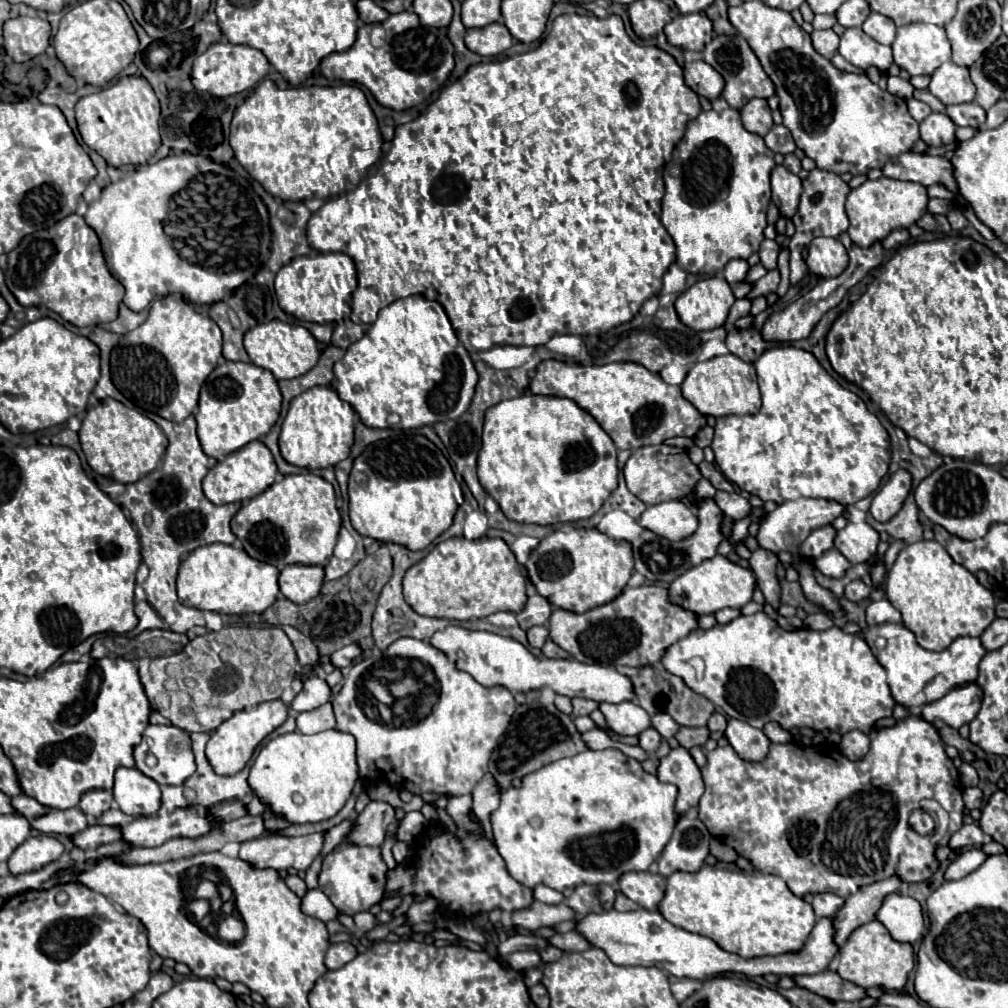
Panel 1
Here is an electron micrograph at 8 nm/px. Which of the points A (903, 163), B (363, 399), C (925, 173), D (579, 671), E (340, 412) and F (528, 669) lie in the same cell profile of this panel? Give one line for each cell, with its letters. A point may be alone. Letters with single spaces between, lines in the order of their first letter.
A C
B
D F
E

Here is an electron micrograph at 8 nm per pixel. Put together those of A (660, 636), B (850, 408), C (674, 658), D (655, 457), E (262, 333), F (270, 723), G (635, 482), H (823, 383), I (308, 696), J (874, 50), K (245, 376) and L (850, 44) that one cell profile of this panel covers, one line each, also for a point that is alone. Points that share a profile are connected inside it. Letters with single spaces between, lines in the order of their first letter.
A
B H
C
D G
E
F
I
J L
K

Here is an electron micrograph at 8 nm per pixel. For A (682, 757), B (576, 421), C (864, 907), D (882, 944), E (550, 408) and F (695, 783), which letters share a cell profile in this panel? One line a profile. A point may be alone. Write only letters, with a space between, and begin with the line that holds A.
A F
B E
C
D

